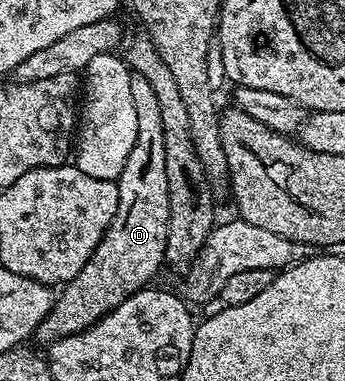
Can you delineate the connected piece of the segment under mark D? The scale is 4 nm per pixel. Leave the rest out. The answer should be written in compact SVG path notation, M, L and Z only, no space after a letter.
M131 73L132 105L136 108L136 142L128 152L128 164L116 179L118 203L116 216L104 232L96 252L88 256L88 264L76 272L72 281L57 291L54 306L38 325L37 340L53 344L59 338L79 334L112 312L128 296L147 289L166 262L168 240L168 172L164 172L164 128L160 121L160 104L152 84L144 76Z

